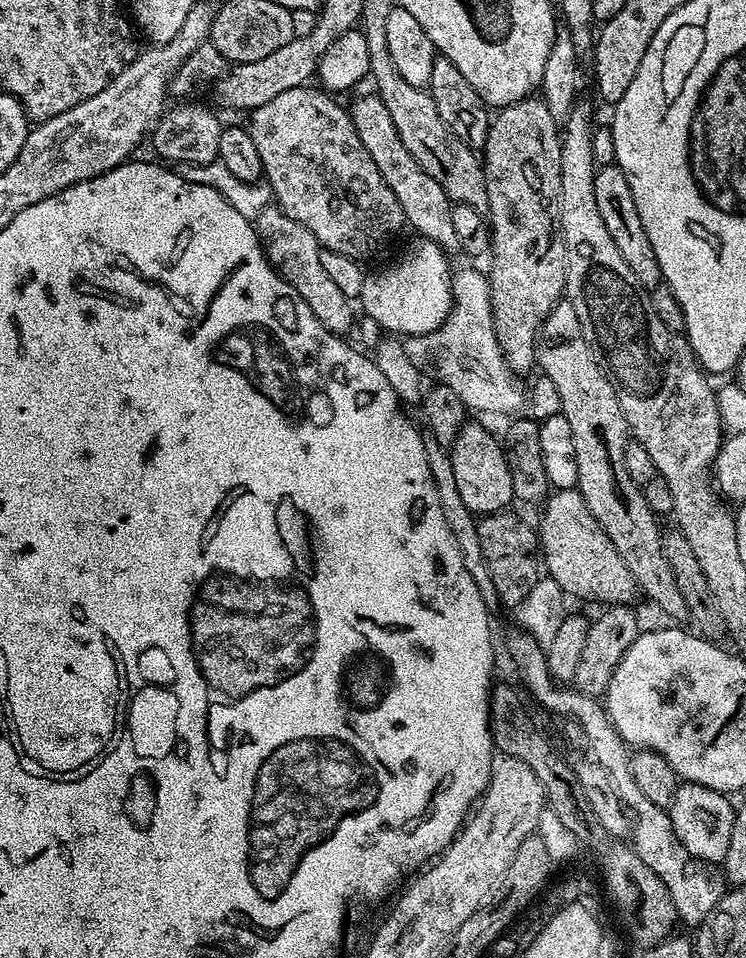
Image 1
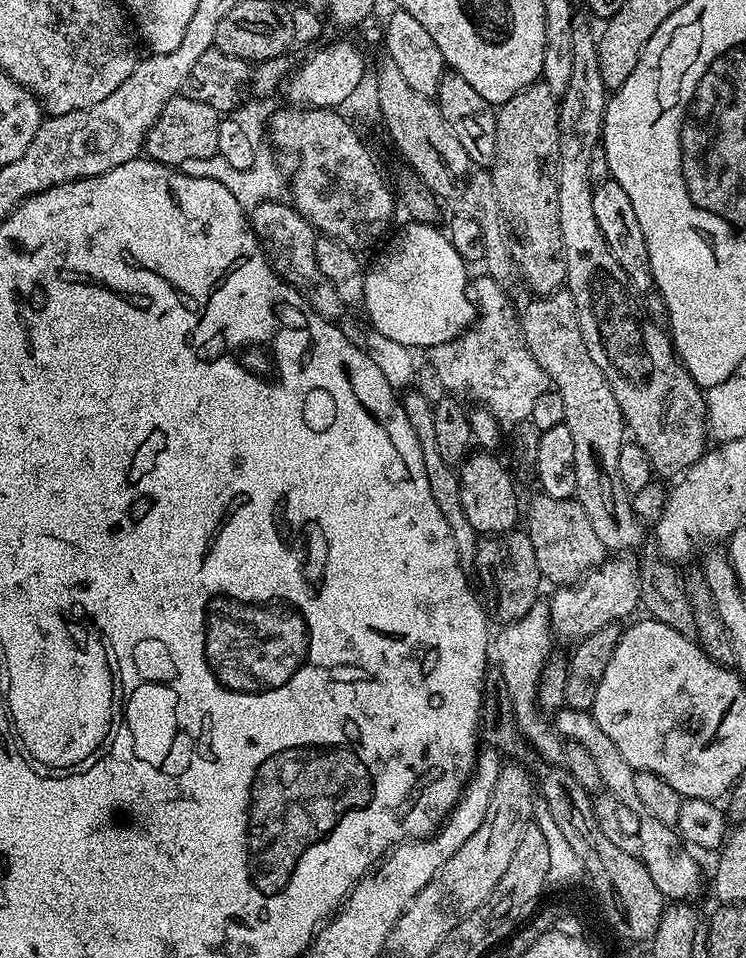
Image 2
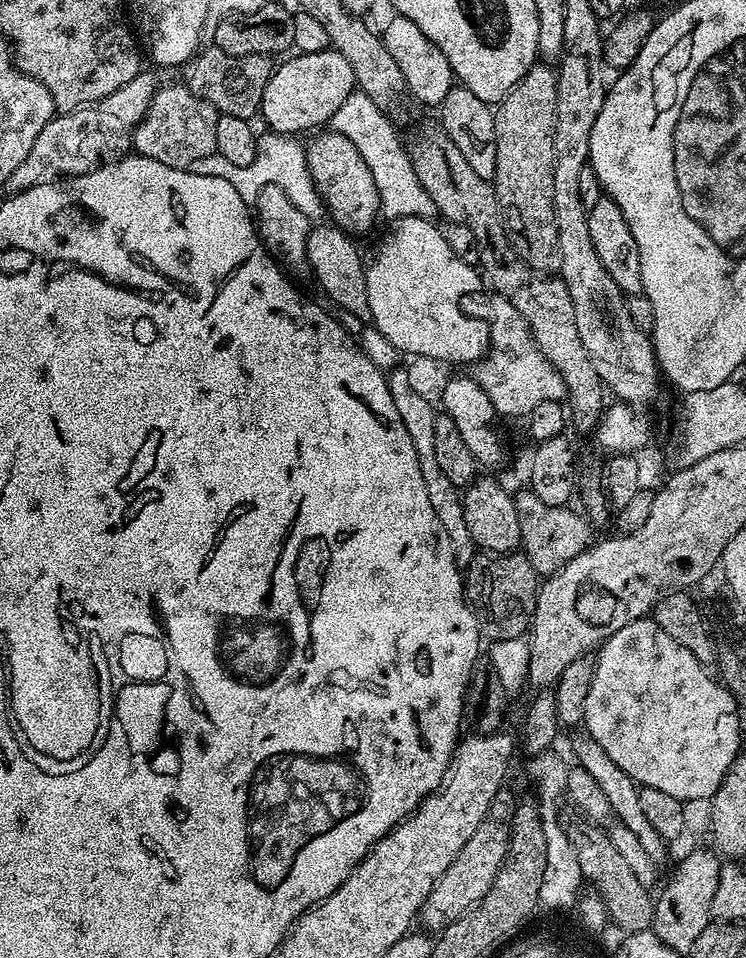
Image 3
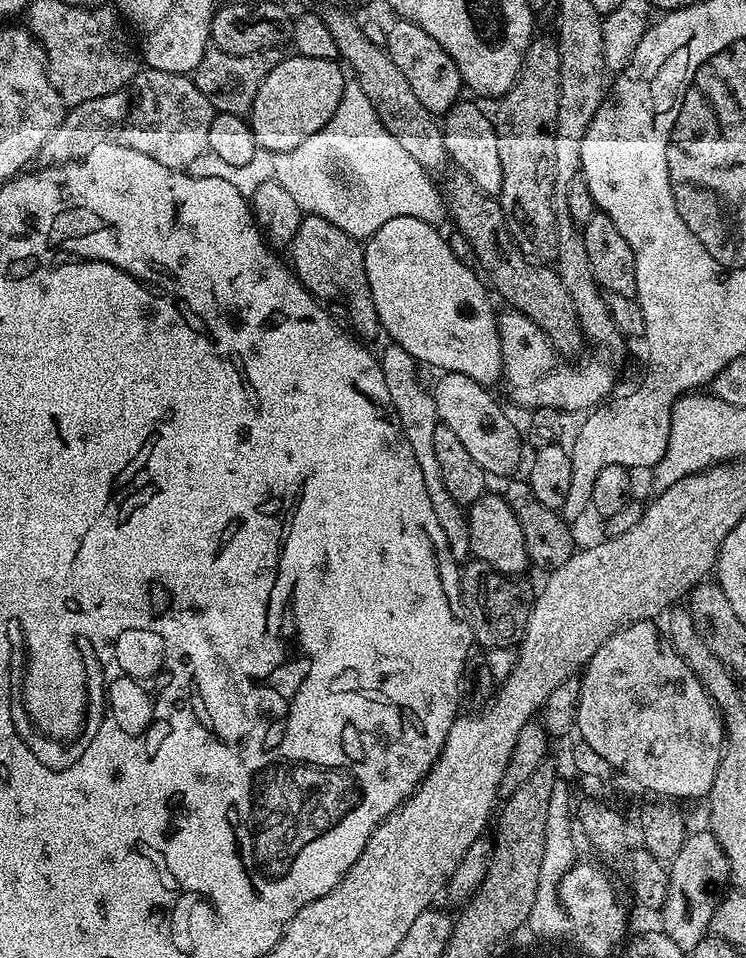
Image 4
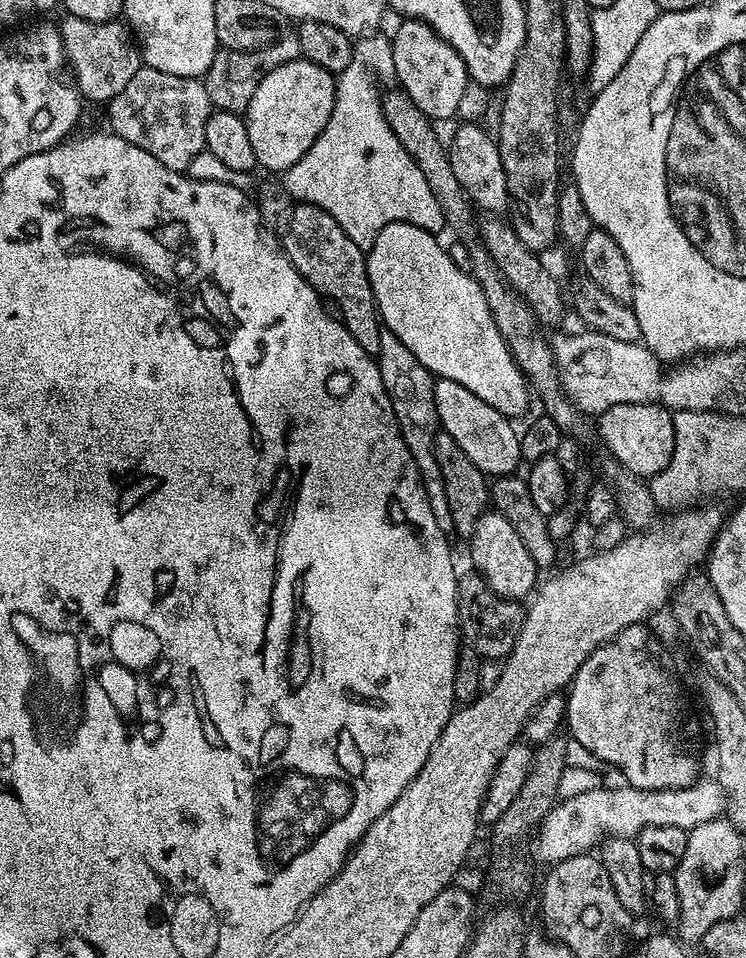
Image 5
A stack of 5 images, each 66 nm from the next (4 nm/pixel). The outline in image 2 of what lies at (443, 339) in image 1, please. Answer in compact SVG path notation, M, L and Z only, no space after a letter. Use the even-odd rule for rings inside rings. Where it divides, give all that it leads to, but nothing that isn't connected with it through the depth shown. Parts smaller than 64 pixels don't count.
M481 274L474 280L474 308L478 315L468 331L459 337L458 342L438 344L427 349L428 364L436 371L436 376L445 384L447 391L452 394L469 392L478 405L488 409L501 425L515 426L523 420L529 419L534 410L534 402L538 402L539 395L549 391L550 381L548 376L534 362L530 350L524 344L524 338L515 315L508 316L508 296L504 293L505 285L494 277Z

